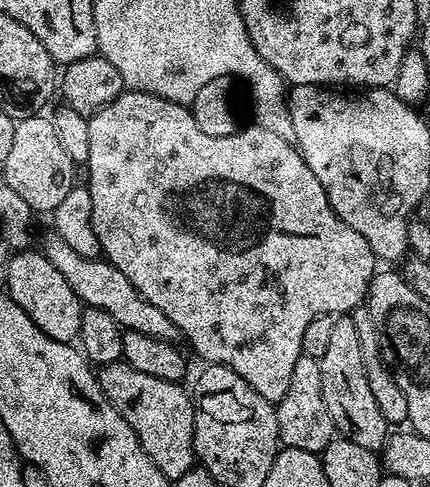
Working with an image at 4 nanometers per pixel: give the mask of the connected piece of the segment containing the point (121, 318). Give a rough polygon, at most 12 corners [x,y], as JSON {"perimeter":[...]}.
{"perimeter":[[54,230],[41,245],[86,307],[128,332],[180,339],[106,258],[77,254]]}

